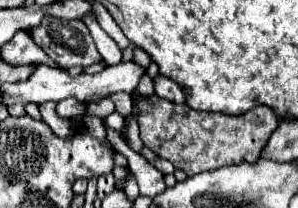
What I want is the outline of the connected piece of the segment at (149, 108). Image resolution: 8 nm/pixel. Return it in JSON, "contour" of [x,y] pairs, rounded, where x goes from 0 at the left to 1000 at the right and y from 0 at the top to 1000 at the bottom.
{"contour":[[[443,452],[443,510],[456,529],[483,702],[517,721],[530,760],[570,769],[631,846],[685,817],[725,817],[758,788],[859,779],[906,644],[940,596],[926,538],[913,538],[906,510],[886,500],[832,529],[826,548],[779,558],[745,538],[664,538],[644,529],[631,500],[584,500],[523,452],[503,471]]]}

